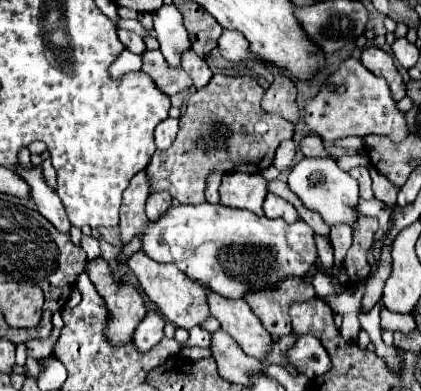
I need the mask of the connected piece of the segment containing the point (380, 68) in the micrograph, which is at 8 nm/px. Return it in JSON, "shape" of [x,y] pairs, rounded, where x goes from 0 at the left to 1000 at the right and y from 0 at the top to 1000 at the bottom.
{"shape":[[[867,123],[862,138],[857,138],[857,159],[895,194],[914,199],[924,225],[929,225],[929,251],[938,261],[948,261],[957,246],[962,246],[962,215],[957,215],[957,199],[933,159],[933,148],[900,128],[900,123]]]}

